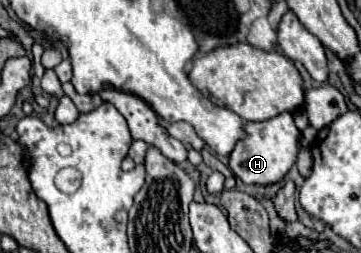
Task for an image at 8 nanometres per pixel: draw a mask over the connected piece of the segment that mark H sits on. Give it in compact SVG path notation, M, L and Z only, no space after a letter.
M284 111L268 121L260 123L244 123L246 137L236 143L234 151L230 153L230 169L234 171L236 177L240 177L246 185L270 185L280 181L288 169L294 165L296 155L298 155L298 139L300 131L296 129L292 121L292 113Z

